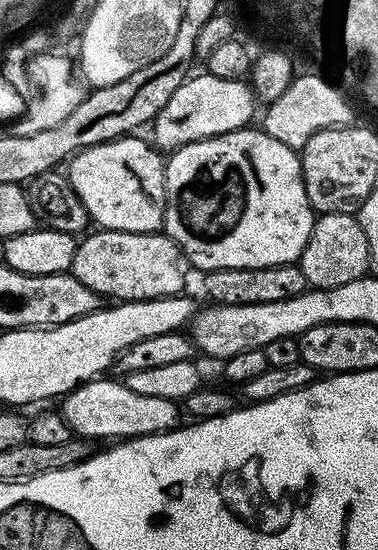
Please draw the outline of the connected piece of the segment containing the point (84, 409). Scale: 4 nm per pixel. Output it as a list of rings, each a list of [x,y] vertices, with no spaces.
[[[108,376],[82,383],[69,394],[63,395],[63,402],[62,413],[69,431],[89,440],[127,440],[141,438],[144,434],[165,434],[182,422],[182,410],[177,403],[162,400],[162,396],[138,396],[138,392],[130,392],[123,381],[111,382]]]

